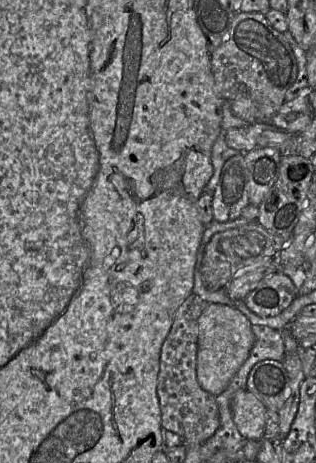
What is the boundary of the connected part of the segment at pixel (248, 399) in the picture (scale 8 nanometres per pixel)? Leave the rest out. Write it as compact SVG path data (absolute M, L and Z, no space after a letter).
M247 389L237 390L230 408L233 421L244 438L259 441L264 437L267 408L253 393Z

